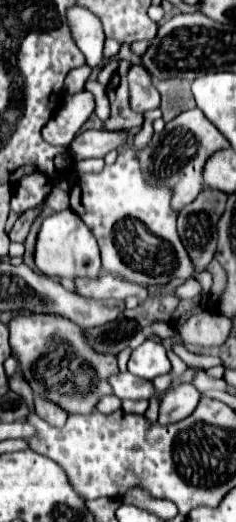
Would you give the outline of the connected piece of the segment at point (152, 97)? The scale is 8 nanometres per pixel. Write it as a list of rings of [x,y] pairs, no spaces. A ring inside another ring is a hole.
[[[133,64],[129,68],[127,78],[129,78],[129,106],[135,112],[159,108],[159,92],[143,66]]]

